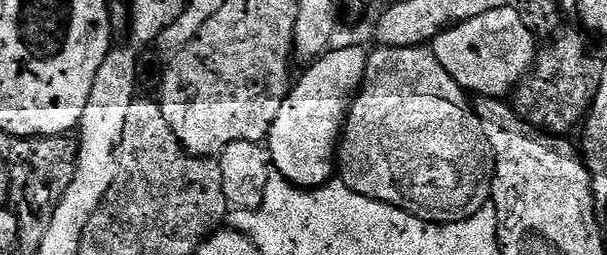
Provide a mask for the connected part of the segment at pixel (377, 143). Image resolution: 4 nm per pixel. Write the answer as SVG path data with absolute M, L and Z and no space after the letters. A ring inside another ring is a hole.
M378 47L375 50L375 53L371 52L366 58L366 79L362 82L362 87L358 90L351 104L350 112L346 115L346 123L336 150L336 169L340 174L342 184L368 199L394 205L397 209L408 211L425 221L439 223L467 221L469 217L479 213L488 204L494 187L494 152L492 151L492 143L488 143L484 123L480 123L478 118L477 108L472 104L466 90L458 86L456 79L452 79L452 75L448 75L448 71L444 71L444 67L429 48L388 49Z

